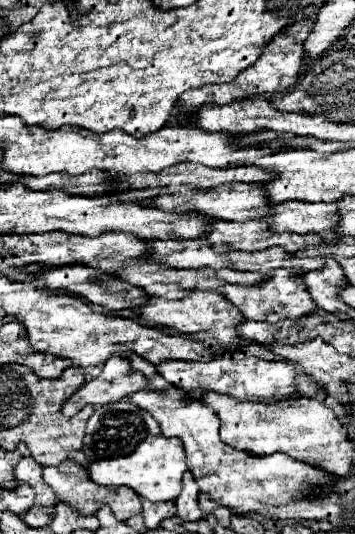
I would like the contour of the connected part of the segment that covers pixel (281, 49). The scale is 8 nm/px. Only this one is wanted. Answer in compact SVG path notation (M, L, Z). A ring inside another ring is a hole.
M309 22L287 26L283 32L275 34L275 38L271 38L271 42L267 42L267 46L261 52L259 60L253 66L245 68L233 82L199 86L199 88L187 90L179 98L179 102L183 106L183 112L191 114L195 108L201 108L203 104L229 104L229 102L233 102L237 98L249 98L249 96L257 96L257 94L283 94L285 90L295 86L295 82L299 78L299 68L301 68L303 56L305 56L303 42L307 40L309 32L311 32Z

